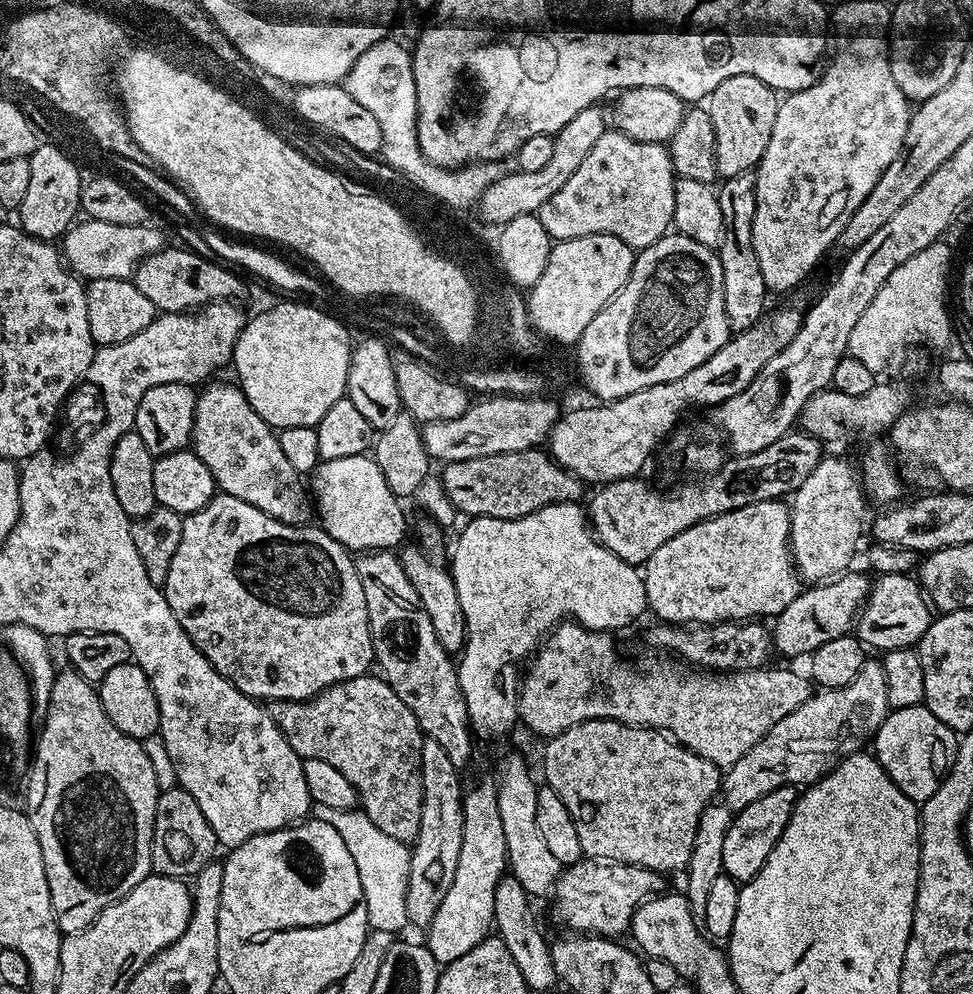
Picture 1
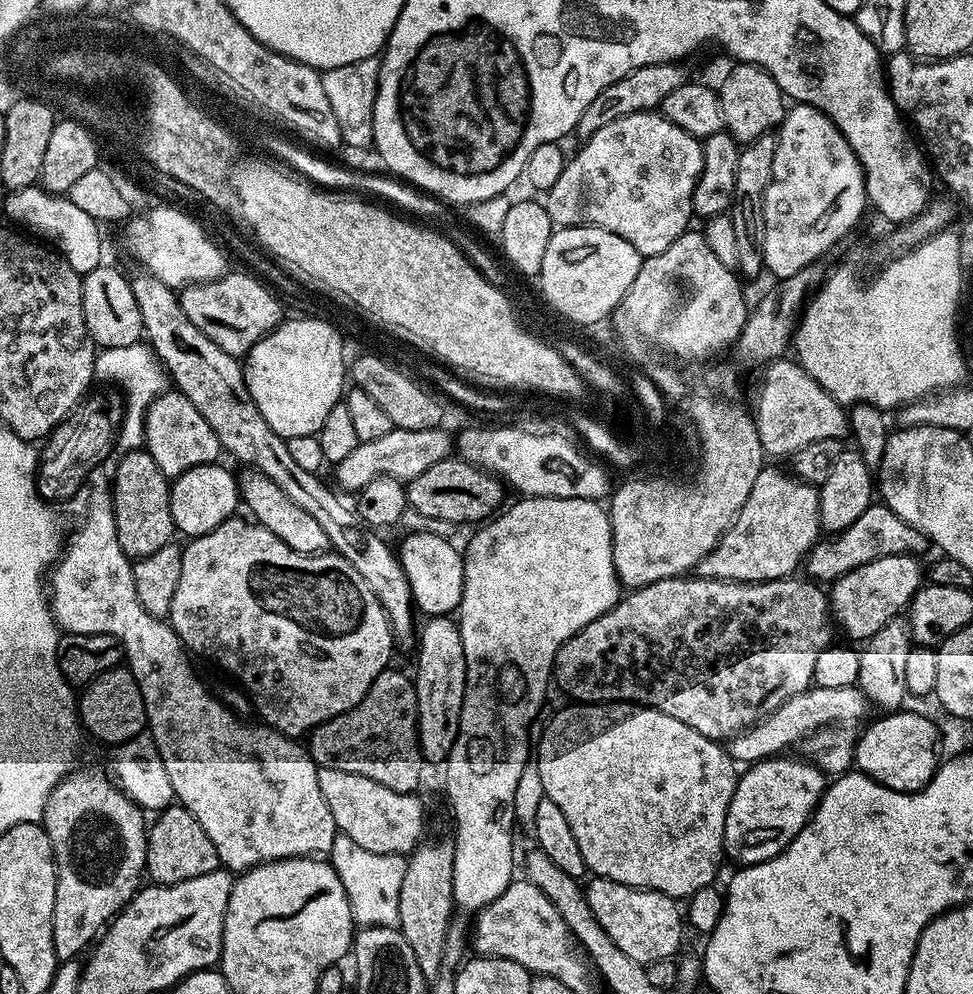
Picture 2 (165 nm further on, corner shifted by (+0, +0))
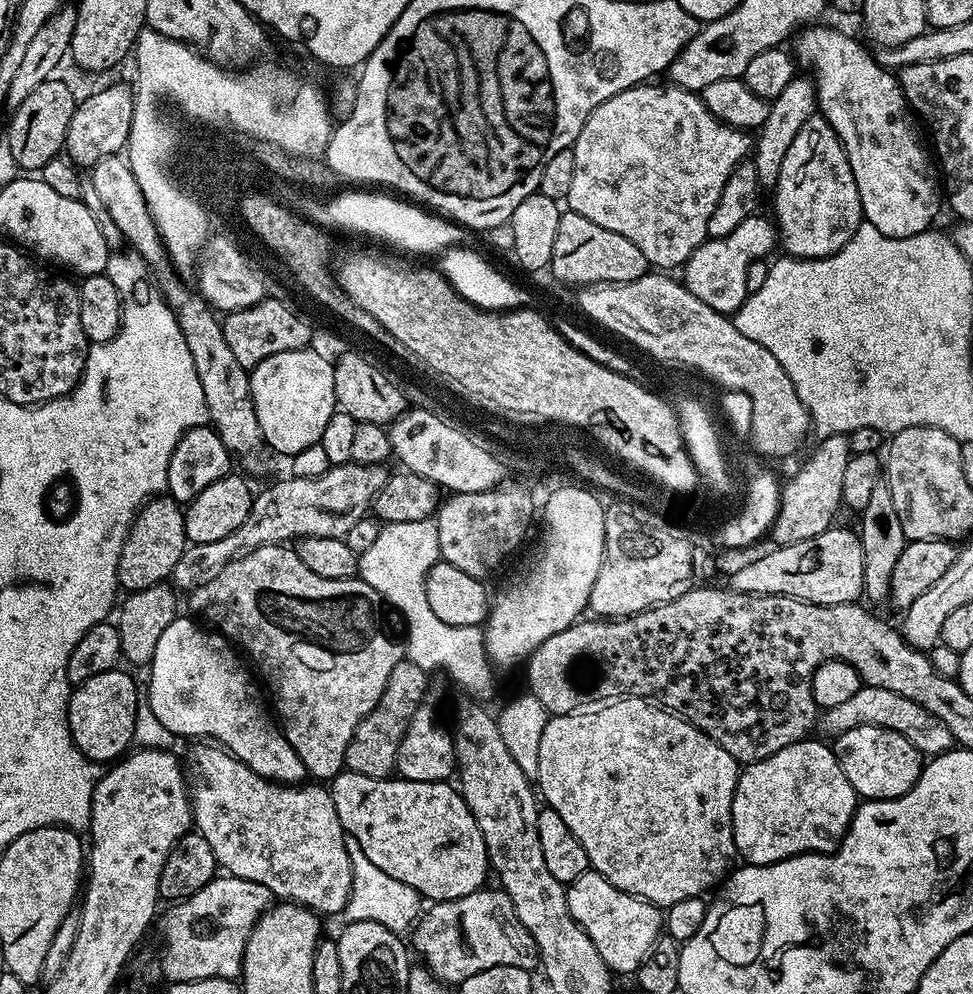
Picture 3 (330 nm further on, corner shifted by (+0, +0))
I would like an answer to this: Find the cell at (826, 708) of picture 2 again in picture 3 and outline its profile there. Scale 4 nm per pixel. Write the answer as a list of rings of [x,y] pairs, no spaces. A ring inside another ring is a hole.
[[[861,686],[854,698],[840,703],[833,708],[823,709],[822,724],[832,738],[841,736],[846,730],[854,730],[854,726],[878,726],[886,730],[894,730],[906,738],[925,757],[941,756],[953,747],[954,741],[950,730],[934,714],[922,710],[918,702],[910,702],[910,698],[902,698],[902,694],[894,694],[894,690],[878,690]]]

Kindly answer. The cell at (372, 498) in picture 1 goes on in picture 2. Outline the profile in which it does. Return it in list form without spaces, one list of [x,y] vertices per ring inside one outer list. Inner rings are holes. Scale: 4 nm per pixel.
[[[428,531],[408,532],[398,547],[398,561],[411,588],[412,603],[425,617],[452,616],[462,602],[464,560],[451,539]]]

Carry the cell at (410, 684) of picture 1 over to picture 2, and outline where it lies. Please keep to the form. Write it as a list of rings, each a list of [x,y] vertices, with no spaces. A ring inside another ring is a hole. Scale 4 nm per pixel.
[[[145,272],[131,279],[131,290],[134,292],[134,298],[137,299],[138,310],[141,311],[144,336],[149,347],[159,358],[161,367],[169,379],[174,382],[173,387],[183,394],[188,401],[197,407],[198,412],[202,414],[210,428],[214,430],[215,436],[219,438],[221,449],[228,455],[232,454],[238,461],[244,463],[245,467],[266,475],[272,482],[296,506],[301,506],[306,514],[313,515],[318,526],[325,531],[329,547],[337,555],[346,558],[354,570],[362,575],[366,584],[370,586],[386,612],[386,618],[390,624],[393,641],[397,645],[413,643],[414,637],[418,632],[418,620],[414,615],[414,605],[412,603],[411,588],[398,561],[395,551],[390,550],[389,546],[379,537],[379,533],[362,526],[362,522],[355,511],[348,507],[320,480],[320,476],[315,472],[302,469],[302,466],[296,465],[294,458],[290,455],[287,441],[271,430],[266,420],[262,417],[262,412],[258,406],[254,405],[254,400],[250,397],[249,388],[245,384],[245,376],[241,361],[230,354],[226,354],[217,343],[211,342],[188,318],[180,306],[179,297],[175,289],[166,286],[158,278],[154,278]]]

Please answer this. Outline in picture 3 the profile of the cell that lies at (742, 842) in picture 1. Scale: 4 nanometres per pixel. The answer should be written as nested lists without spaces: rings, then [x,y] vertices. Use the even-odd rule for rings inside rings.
[[[805,738],[747,765],[736,777],[732,799],[732,833],[741,861],[749,864],[777,864],[803,852],[835,852],[840,839],[848,833],[858,797],[850,778],[842,774],[838,758],[831,747],[820,740]]]

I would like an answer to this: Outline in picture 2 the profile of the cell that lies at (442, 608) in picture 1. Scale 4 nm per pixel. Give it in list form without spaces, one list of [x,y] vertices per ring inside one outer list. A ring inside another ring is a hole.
[[[452,616],[425,619],[419,629],[415,648],[414,683],[418,702],[416,733],[420,743],[420,754],[429,765],[440,766],[447,760],[454,746],[454,738],[458,738],[462,702],[466,694],[466,650],[462,650],[459,623]]]

